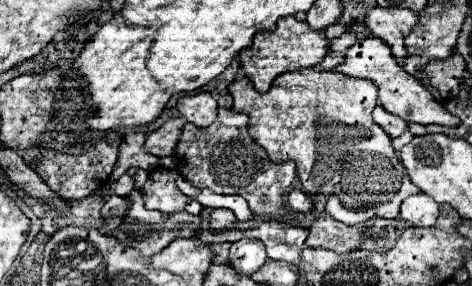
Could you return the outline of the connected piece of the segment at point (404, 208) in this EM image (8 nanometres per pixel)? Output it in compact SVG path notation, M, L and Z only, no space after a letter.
M424 192L408 196L400 206L400 218L410 226L434 226L438 214L438 204Z

